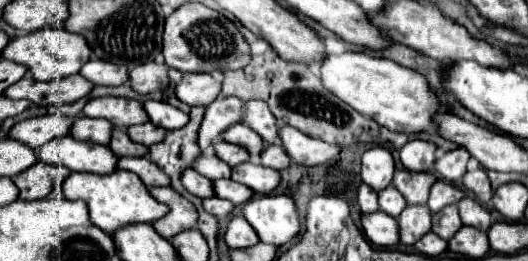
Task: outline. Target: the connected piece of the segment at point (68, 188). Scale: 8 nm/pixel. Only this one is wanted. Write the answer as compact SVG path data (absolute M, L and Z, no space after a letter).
M112 171L108 175L96 173L70 173L62 185L56 185L52 195L64 195L66 199L80 199L88 205L90 221L100 227L104 233L114 233L118 227L126 223L152 223L168 213L168 207L158 203L148 195L148 189L138 179L138 175L130 171Z

